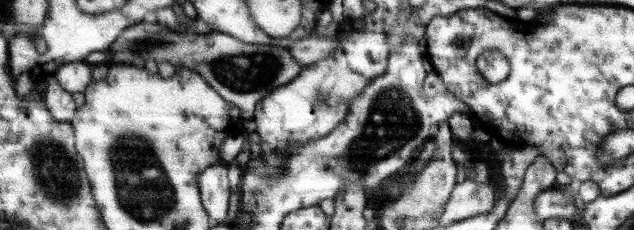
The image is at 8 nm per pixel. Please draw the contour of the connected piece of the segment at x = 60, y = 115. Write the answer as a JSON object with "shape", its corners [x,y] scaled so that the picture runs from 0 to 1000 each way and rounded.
{"shape":[[[76,326],[71,357],[74,357],[74,383],[68,413],[77,483],[88,526],[112,530],[120,500],[121,474],[115,409],[103,396],[84,326]]]}

